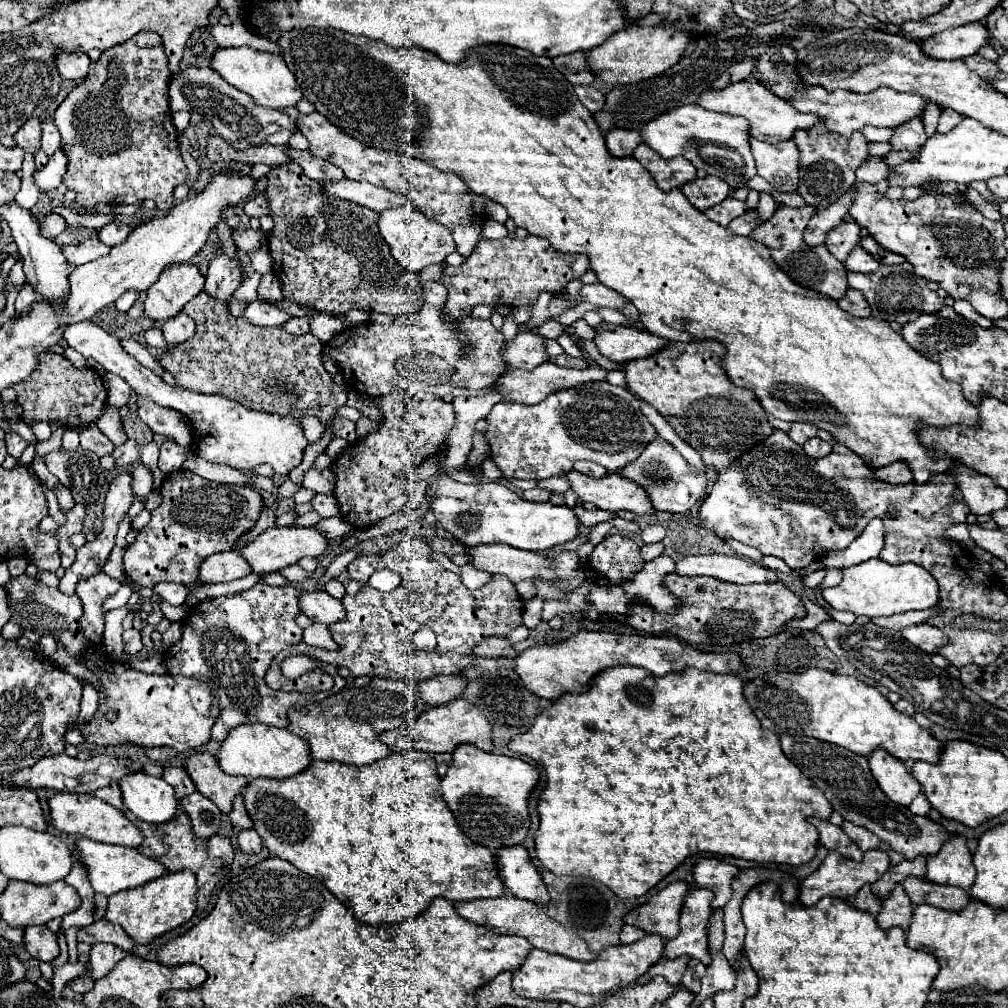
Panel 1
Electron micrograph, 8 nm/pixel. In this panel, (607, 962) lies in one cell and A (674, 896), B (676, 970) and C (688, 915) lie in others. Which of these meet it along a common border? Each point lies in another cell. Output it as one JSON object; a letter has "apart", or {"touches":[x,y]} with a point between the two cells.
{"A":{"touches":[657,934]},"B":{"touches":[652,965]},"C":{"touches":[663,948]}}

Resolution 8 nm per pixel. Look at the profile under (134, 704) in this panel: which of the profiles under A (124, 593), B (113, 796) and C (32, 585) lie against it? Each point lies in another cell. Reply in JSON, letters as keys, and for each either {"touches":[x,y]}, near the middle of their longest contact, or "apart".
{"A":{"touches":[110,596]},"B":"apart","C":{"touches":[79,625]}}

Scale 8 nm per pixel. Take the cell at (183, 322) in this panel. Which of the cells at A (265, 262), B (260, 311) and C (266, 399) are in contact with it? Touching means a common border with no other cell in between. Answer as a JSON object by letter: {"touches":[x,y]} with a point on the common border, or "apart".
{"A":"apart","B":"apart","C":{"touches":[193,325]}}

